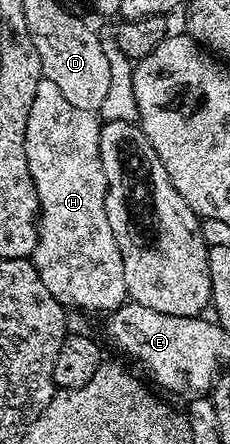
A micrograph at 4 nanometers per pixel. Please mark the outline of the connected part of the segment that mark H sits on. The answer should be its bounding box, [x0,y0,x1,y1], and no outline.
[25,80,127,312]

